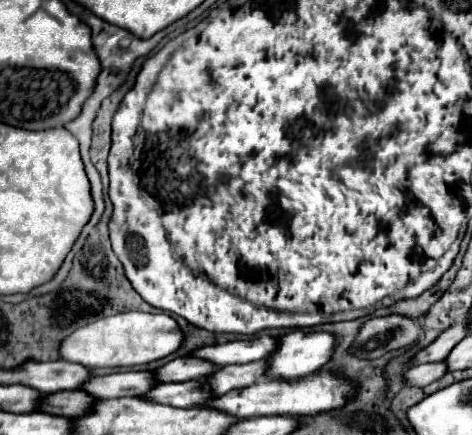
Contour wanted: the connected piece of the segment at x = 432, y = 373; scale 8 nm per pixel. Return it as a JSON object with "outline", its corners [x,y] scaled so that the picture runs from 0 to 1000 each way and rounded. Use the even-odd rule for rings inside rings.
{"outline":[[[943,830],[896,834],[896,839],[883,839],[883,844],[867,848],[862,876],[875,880],[875,885],[888,885],[888,890],[900,890],[900,885],[934,871],[943,857],[947,857],[947,834]]]}

